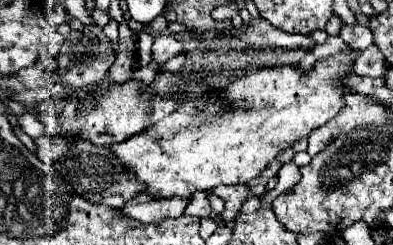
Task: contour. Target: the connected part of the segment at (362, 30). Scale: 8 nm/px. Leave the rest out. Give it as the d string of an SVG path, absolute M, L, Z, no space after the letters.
M345 24L339 36L345 40L345 44L349 44L353 50L359 50L359 52L373 44L371 30L367 26L361 26L361 24L353 24L353 26Z

